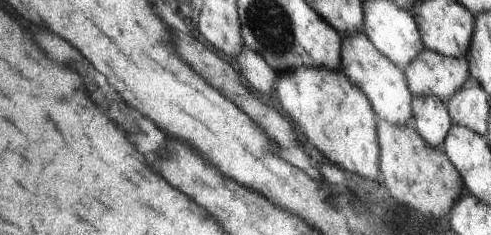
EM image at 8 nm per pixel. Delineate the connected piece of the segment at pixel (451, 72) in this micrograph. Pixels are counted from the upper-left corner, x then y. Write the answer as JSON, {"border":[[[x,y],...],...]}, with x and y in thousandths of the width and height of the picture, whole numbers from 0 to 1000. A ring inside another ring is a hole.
{"border":[[[868,200],[851,221],[823,306],[833,383],[845,409],[880,400],[908,447],[959,323],[947,238],[919,247]]]}

